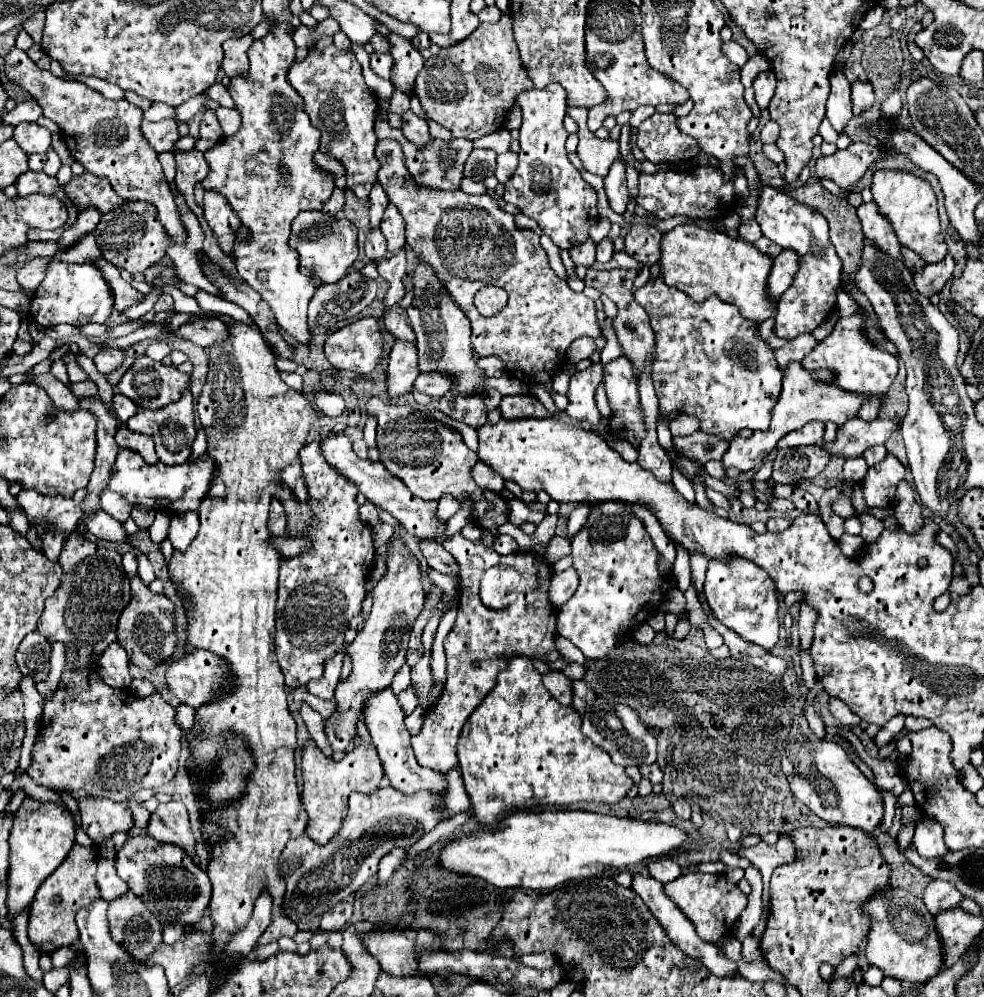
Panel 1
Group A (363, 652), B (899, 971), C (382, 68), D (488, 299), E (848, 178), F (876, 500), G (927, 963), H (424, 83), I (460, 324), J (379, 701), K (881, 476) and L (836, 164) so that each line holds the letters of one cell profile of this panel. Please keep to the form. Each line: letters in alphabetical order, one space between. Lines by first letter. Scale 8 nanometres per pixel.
A
B G
C
D
E L
F K
H
I
J

